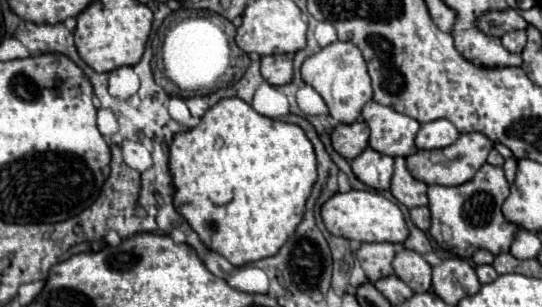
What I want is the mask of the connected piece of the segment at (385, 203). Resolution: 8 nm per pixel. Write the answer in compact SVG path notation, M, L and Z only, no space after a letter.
M348 190L348 192L336 192L332 198L328 198L322 208L320 216L324 220L324 226L330 234L342 236L356 242L392 242L402 244L408 236L408 228L404 222L404 216L400 208L384 198L380 192L374 190Z

